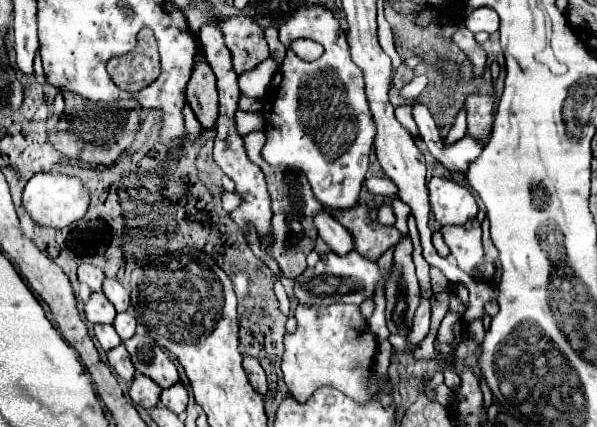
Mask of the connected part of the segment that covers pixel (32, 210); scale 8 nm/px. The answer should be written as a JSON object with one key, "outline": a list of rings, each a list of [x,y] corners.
{"outline":[[[36,173],[24,189],[22,203],[36,223],[62,229],[84,217],[86,209],[90,207],[90,189],[78,177],[72,177],[72,175]]]}

